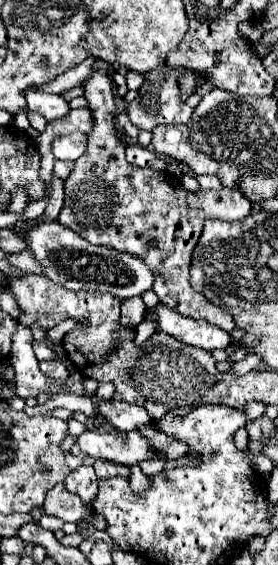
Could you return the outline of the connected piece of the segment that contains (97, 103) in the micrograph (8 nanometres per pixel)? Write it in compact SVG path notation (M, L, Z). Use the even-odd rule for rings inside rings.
M103 61L83 89L89 109L93 109L95 129L87 139L87 153L75 161L65 181L65 207L57 221L93 245L105 245L143 259L155 275L153 291L163 305L231 333L235 329L233 317L191 289L189 265L203 223L207 219L239 221L251 213L251 201L233 189L191 193L167 171L131 165L125 159L125 147L115 135L115 87L109 75L109 63Z

